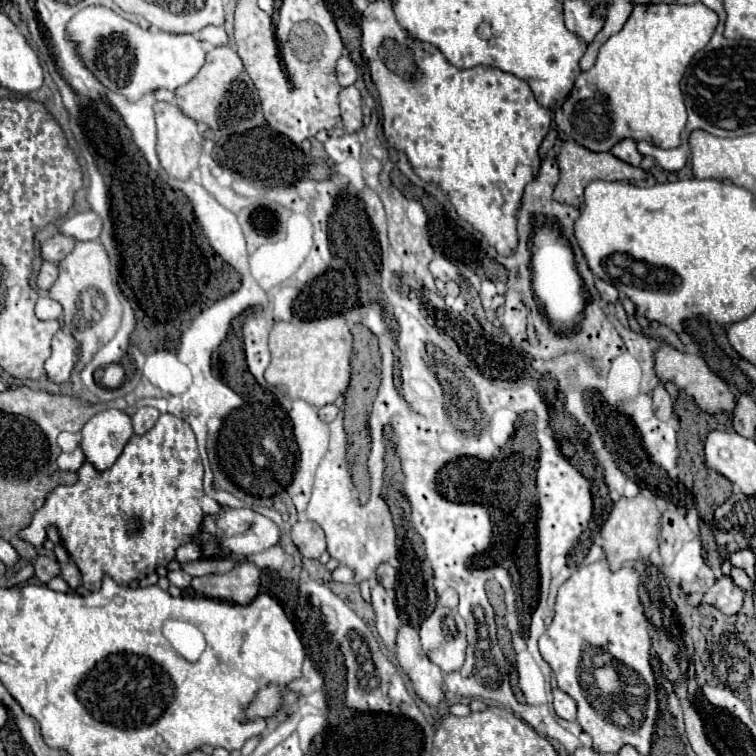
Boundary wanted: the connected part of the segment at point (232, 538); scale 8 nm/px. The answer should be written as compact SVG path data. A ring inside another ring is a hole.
M220 506L220 510L216 514L204 516L202 530L210 532L232 554L244 556L244 558L250 556L250 554L264 552L264 550L272 548L274 544L278 544L278 540L280 540L278 526L270 518L258 514L258 512L250 510L250 508L228 508L228 506Z

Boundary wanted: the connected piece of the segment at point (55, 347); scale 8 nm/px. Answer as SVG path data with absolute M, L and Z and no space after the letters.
M58 330L52 340L52 356L44 364L46 376L56 384L64 384L70 380L74 366L76 366L76 340Z

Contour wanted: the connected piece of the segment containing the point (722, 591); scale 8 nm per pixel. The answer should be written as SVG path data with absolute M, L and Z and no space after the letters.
M722 576L720 580L716 580L716 584L704 594L704 598L700 600L700 604L710 604L716 606L718 610L722 610L724 614L732 616L738 614L742 608L742 598L744 598L744 590L736 588L736 584L732 584L730 576Z

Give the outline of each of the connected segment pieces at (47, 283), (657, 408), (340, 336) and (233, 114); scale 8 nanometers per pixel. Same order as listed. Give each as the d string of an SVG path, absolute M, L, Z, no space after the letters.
M42 262L42 268L38 272L38 278L36 278L36 284L38 288L42 290L48 290L56 280L56 264L52 262Z
M664 386L654 388L654 392L652 392L652 402L654 402L654 414L656 414L660 420L668 420L668 418L672 416L672 398L670 398L670 394L666 392Z
M342 316L306 322L276 322L270 330L270 352L272 362L264 378L286 398L302 398L320 408L332 404L348 388L352 334Z
M218 46L206 54L206 64L200 72L184 86L176 90L178 108L196 122L206 124L210 130L222 130L228 134L246 132L254 126L264 126L264 114L256 88L234 48Z

